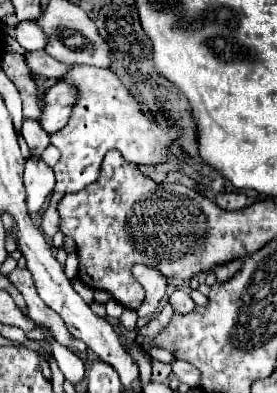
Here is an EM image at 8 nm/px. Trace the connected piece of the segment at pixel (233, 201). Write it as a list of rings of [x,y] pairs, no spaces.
[[[219,193],[215,197],[215,203],[221,209],[241,209],[241,207],[249,205],[249,199],[243,193]]]

